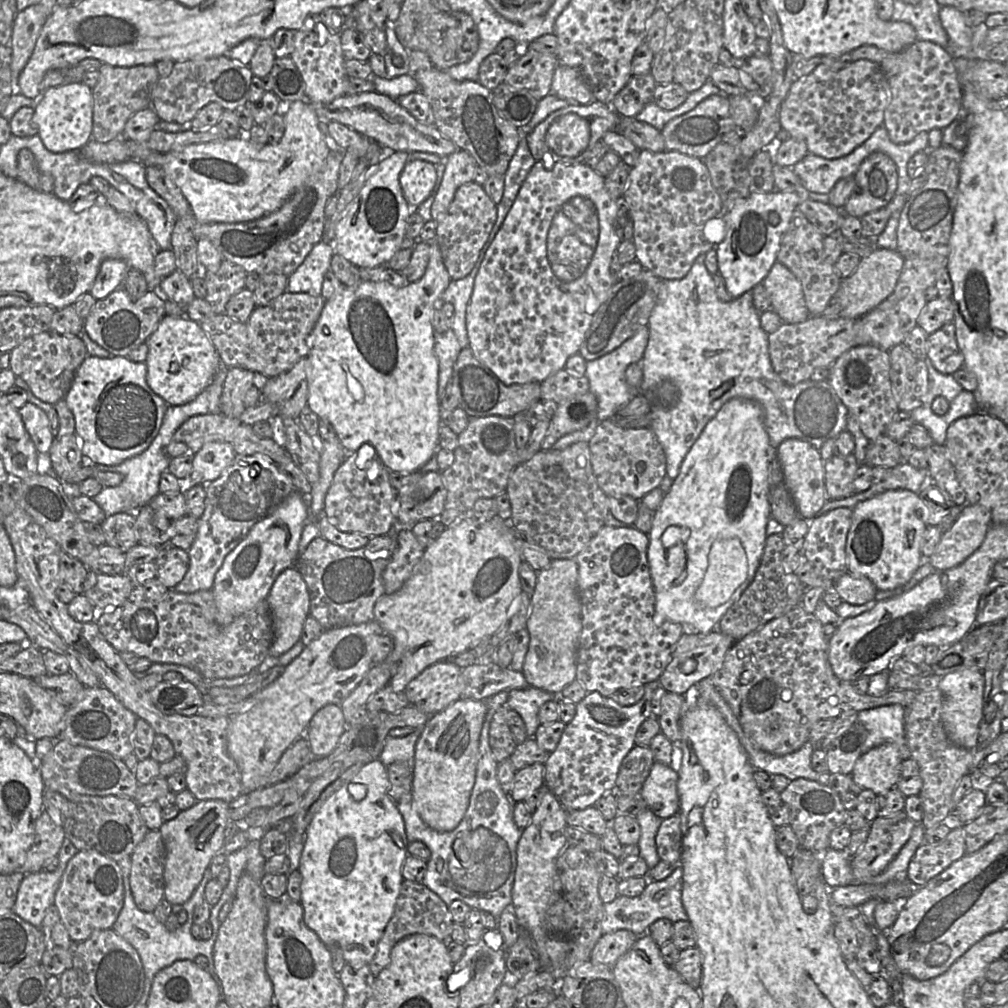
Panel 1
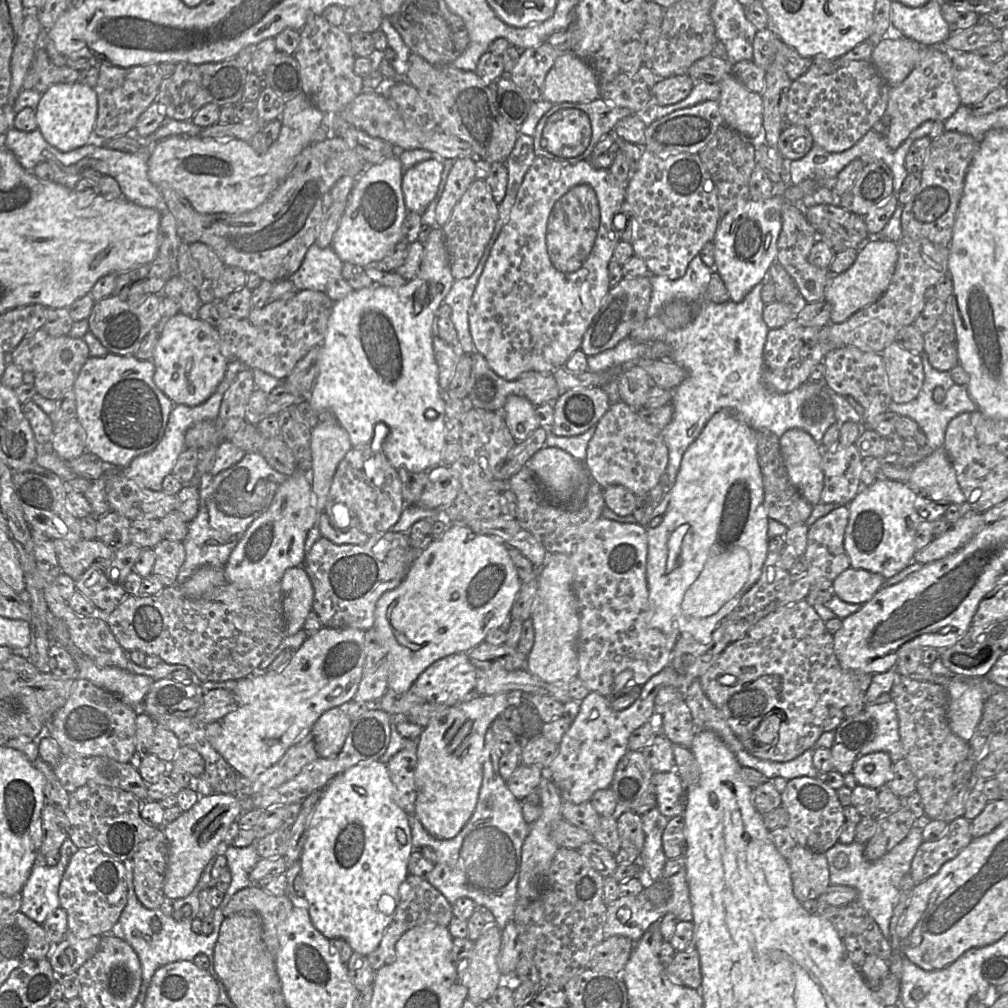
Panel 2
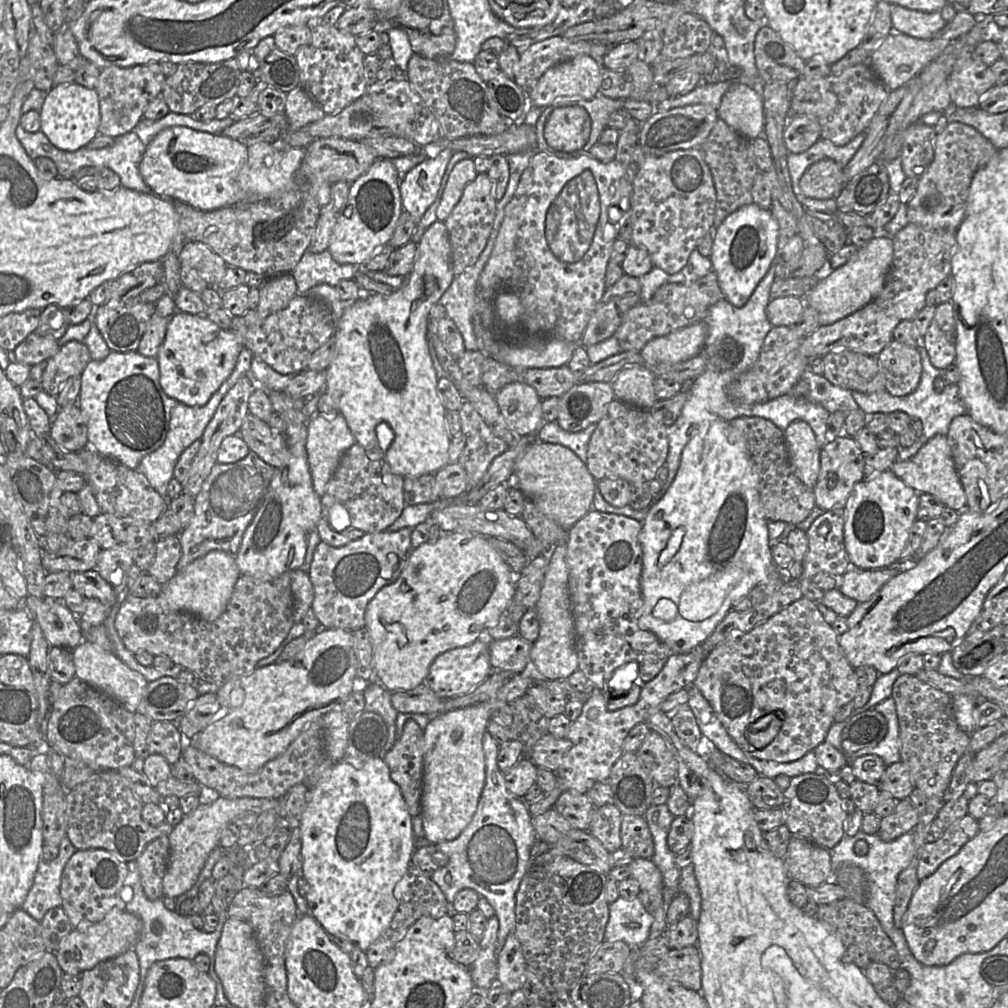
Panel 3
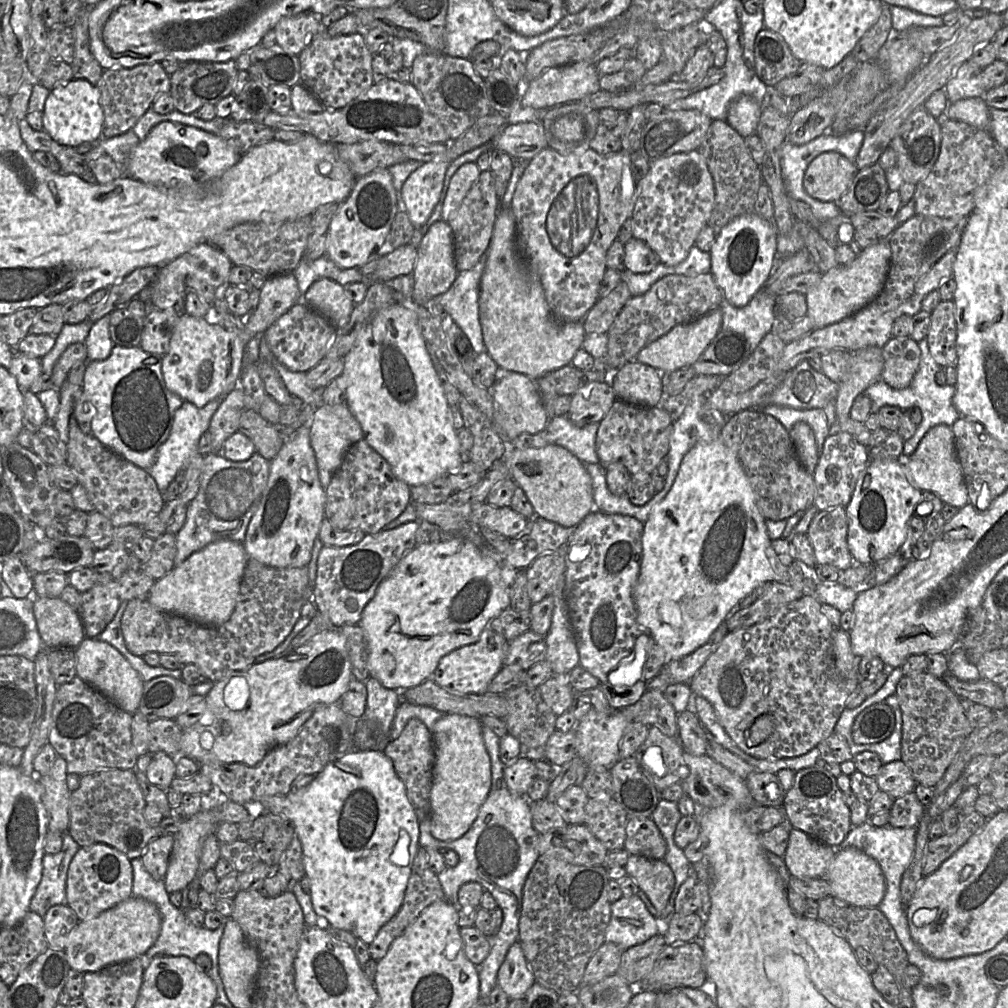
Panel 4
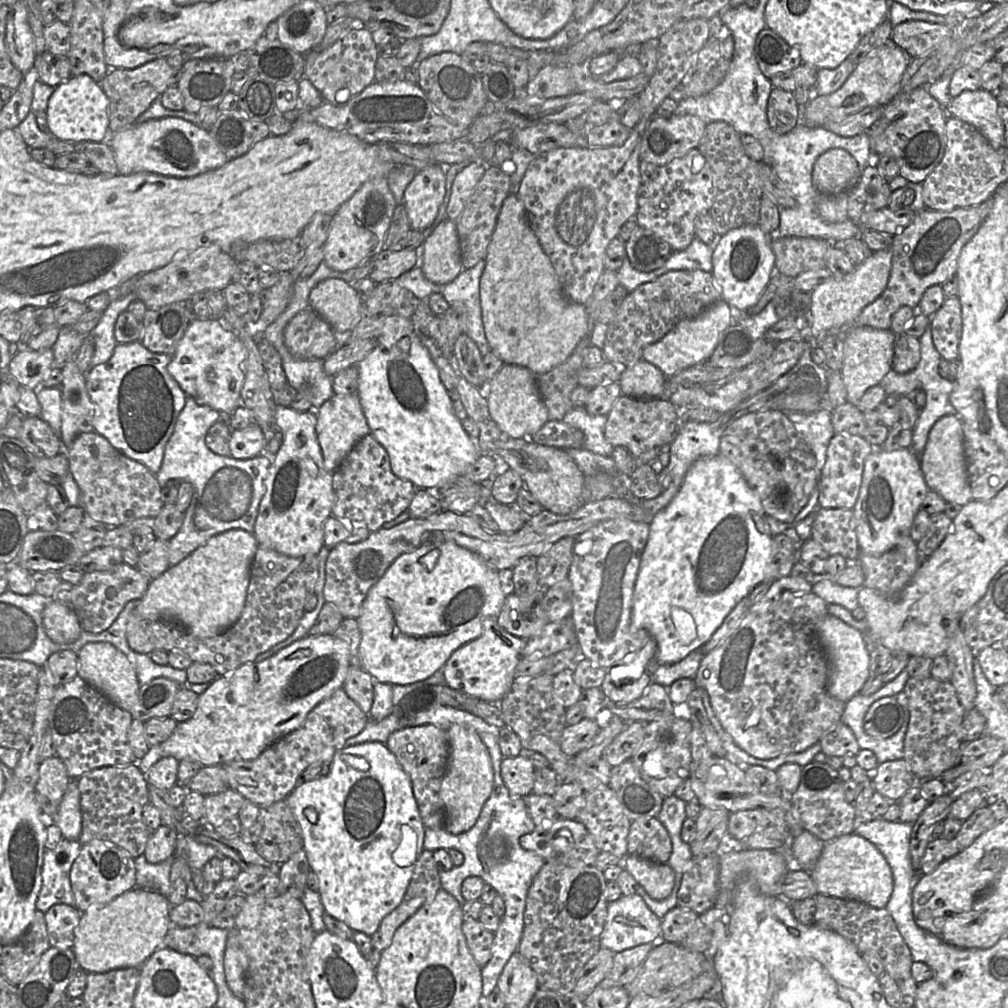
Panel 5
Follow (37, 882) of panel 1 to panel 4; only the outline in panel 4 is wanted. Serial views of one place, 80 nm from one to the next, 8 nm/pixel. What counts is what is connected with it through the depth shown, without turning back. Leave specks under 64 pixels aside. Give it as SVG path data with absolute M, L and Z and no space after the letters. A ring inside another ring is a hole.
M64 833L61 850L56 854L44 853L42 877L30 901L30 911L44 918L52 906L67 905L68 868L79 848L70 834Z

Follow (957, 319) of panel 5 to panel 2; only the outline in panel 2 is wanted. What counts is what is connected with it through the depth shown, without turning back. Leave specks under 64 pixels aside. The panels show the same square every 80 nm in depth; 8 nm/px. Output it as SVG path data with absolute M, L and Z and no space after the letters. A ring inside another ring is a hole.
M949 307L923 337L924 352L933 368L949 372L959 364L956 331Z

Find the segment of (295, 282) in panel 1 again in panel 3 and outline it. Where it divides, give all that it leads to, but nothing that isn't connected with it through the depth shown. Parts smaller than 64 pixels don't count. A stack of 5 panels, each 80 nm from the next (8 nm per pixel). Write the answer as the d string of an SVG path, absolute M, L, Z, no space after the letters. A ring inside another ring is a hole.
M328 249L320 253L307 250L291 273L296 282L298 294L308 294L311 288L319 284L328 284L336 287L341 280L352 280L358 269L359 267L353 264L336 262Z

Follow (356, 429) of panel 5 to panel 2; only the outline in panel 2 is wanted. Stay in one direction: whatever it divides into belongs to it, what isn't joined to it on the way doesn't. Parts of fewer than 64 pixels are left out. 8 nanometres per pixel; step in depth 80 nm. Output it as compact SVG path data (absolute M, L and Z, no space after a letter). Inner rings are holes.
M318 422L311 429L312 484L315 507L322 513L336 470L352 448L347 431L339 424Z

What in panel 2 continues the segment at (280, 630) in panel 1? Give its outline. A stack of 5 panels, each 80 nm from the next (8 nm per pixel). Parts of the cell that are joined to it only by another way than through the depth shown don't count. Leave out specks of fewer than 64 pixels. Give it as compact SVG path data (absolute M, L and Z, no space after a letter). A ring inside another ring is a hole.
M302 566L287 569L280 579L280 585L286 636L291 636L303 629L305 620L312 610L314 589Z

